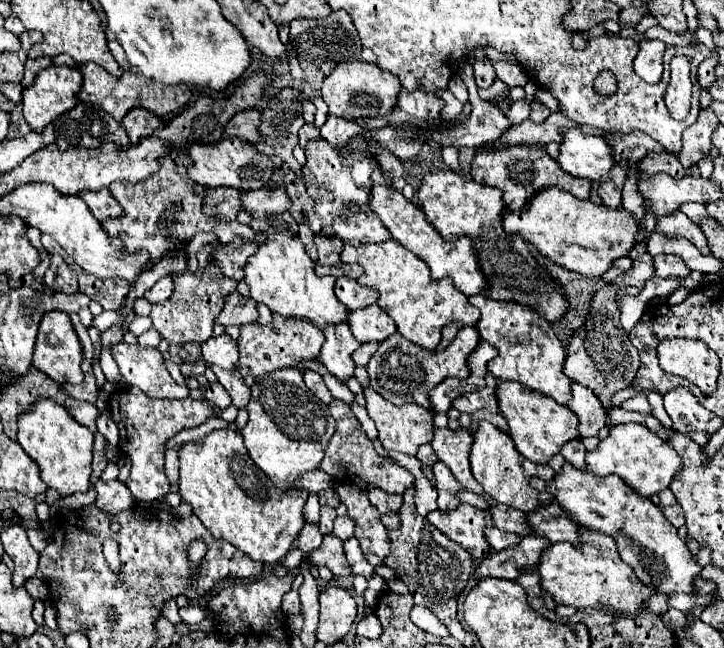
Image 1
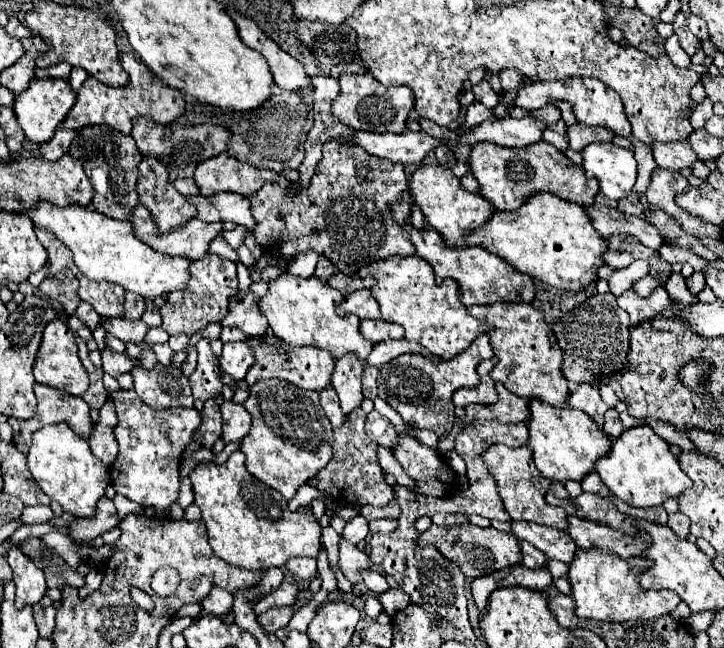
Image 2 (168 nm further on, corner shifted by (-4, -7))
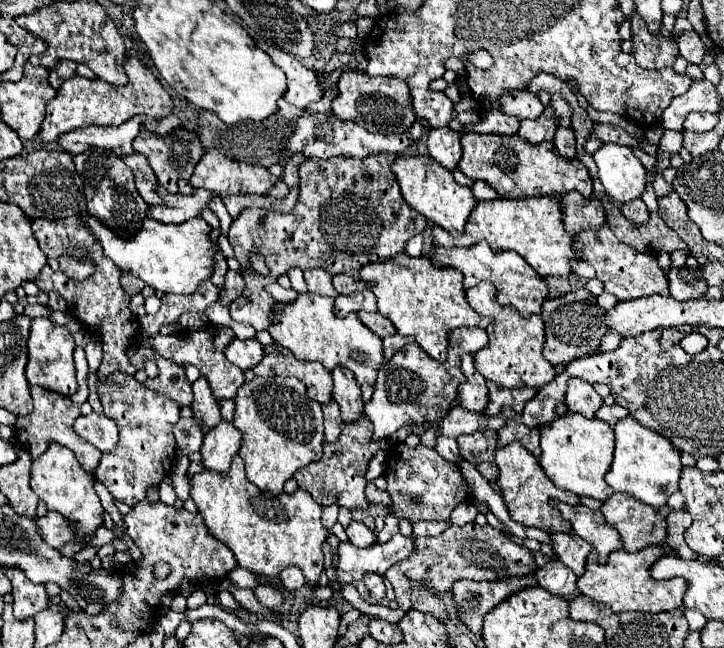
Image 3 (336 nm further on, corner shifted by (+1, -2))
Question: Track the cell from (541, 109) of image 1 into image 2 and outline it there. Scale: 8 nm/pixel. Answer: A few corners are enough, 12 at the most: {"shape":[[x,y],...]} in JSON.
{"shape":[[559,120],[547,126],[543,140],[565,152],[567,126]]}

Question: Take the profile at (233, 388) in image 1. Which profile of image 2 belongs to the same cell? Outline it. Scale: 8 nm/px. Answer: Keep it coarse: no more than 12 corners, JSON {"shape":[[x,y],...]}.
{"shape":[[225,400],[221,406],[225,444],[241,442],[251,428],[243,404]]}

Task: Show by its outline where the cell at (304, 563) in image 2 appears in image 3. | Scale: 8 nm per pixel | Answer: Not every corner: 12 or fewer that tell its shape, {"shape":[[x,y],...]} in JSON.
{"shape":[[286,567],[278,575],[282,589],[294,591],[304,585],[300,567]]}

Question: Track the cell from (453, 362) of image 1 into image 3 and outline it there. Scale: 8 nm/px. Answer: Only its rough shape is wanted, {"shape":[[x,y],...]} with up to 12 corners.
{"shape":[[462,327],[442,363],[406,345],[378,371],[364,413],[374,439],[440,423],[466,381],[460,355],[488,345]]}

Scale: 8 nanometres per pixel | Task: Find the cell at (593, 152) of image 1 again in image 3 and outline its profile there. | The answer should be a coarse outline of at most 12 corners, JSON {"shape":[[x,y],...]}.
{"shape":[[604,143],[592,157],[610,197],[642,195],[646,169],[630,147]]}

